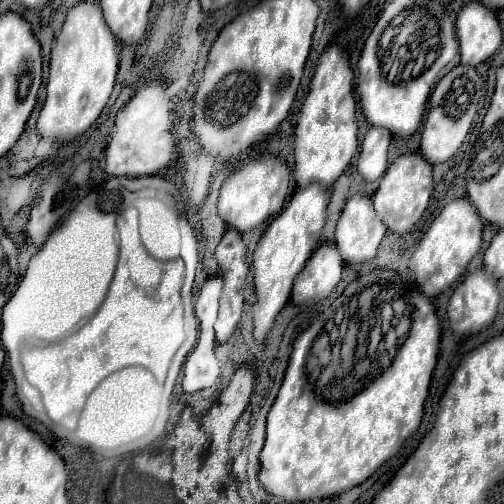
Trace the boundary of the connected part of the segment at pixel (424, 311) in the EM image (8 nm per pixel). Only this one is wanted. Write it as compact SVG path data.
M417 291L411 295L411 305L411 329L407 339L397 349L391 365L377 373L357 371L357 379L361 379L361 383L369 383L369 387L365 387L361 395L353 395L349 403L341 403L341 407L329 407L329 403L313 403L313 399L309 399L309 387L301 387L301 379L297 379L297 355L289 357L283 385L267 415L267 439L259 455L259 481L269 493L285 501L311 501L339 495L369 479L417 431L423 419L423 405L429 393L431 373L437 363L441 325L429 297Z

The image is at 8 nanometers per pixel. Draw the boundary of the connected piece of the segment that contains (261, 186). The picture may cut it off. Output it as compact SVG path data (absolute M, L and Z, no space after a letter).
M275 155L249 159L239 167L239 171L233 171L223 181L217 203L219 215L229 227L241 233L251 231L281 211L287 187L289 187L289 167L285 161L281 161Z

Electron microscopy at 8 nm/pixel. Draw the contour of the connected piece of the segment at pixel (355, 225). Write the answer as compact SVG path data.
M355 193L347 199L335 231L335 243L345 263L363 263L375 257L377 247L387 233L377 217L369 195Z

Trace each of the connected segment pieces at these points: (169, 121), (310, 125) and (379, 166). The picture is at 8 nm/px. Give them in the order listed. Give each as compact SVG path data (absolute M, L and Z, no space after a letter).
M163 79L147 83L143 89L127 101L127 105L115 115L111 141L105 147L105 173L113 177L151 177L167 169L175 155L173 139L173 101L165 95L167 85Z
M329 45L321 53L309 93L303 101L297 129L295 129L295 179L299 187L309 183L321 183L331 187L339 175L347 169L351 157L357 151L357 115L353 97L353 71L349 67L347 53Z
M371 127L361 143L361 153L357 159L357 171L365 181L377 181L387 171L387 149L391 143L391 133L381 127Z

